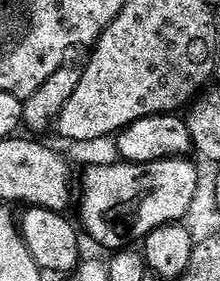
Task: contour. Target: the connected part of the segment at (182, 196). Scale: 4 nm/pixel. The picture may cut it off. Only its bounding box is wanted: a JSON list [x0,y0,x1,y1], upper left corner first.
[80,158,197,250]

